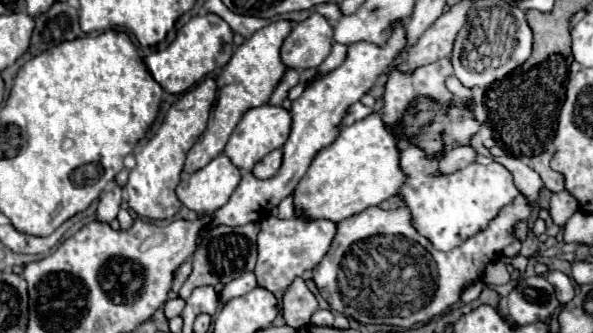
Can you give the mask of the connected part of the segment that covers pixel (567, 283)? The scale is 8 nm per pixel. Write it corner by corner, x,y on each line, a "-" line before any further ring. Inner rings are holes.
548,271
546,279
554,285
560,303
568,303
568,301
574,297
574,285
572,285
572,279
570,279
568,275
564,275
562,271

